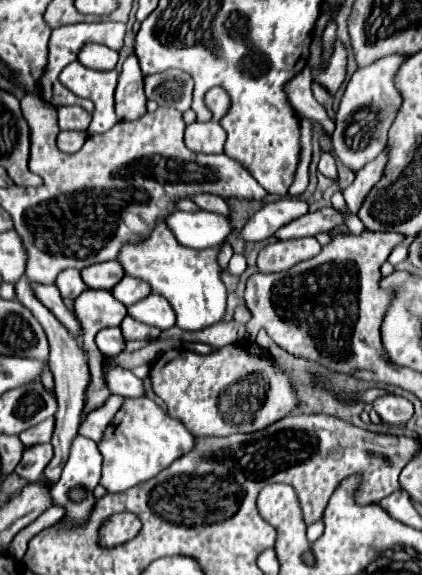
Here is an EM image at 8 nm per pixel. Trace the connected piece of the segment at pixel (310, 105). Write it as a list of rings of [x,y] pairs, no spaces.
[[[304,68],[296,78],[292,78],[286,84],[286,94],[290,98],[290,104],[294,106],[294,110],[298,114],[304,112],[306,118],[312,118],[312,120],[320,122],[324,126],[324,130],[332,136],[332,132],[334,132],[334,120],[330,120],[328,114],[326,114],[326,110],[314,100],[312,90],[310,90],[310,84],[312,84],[310,70]]]

